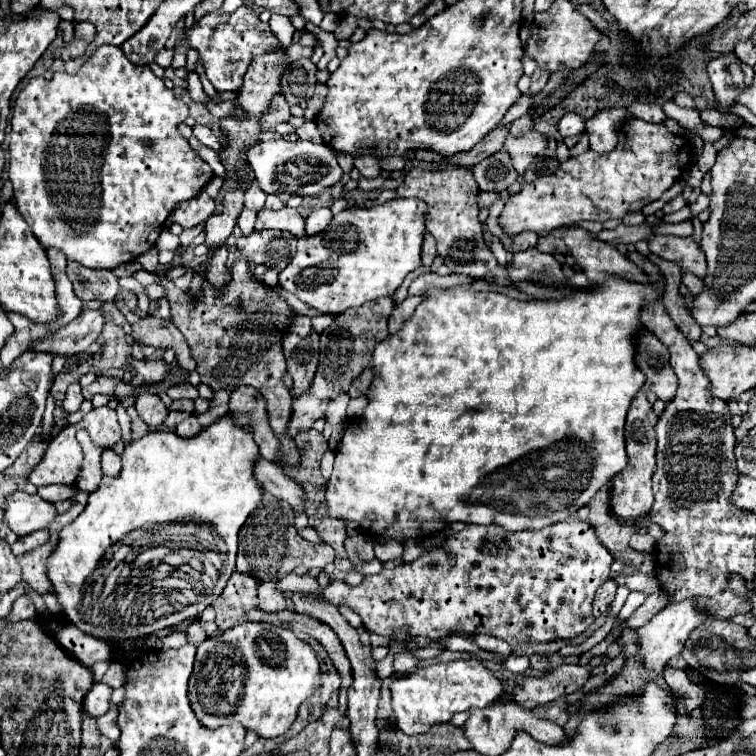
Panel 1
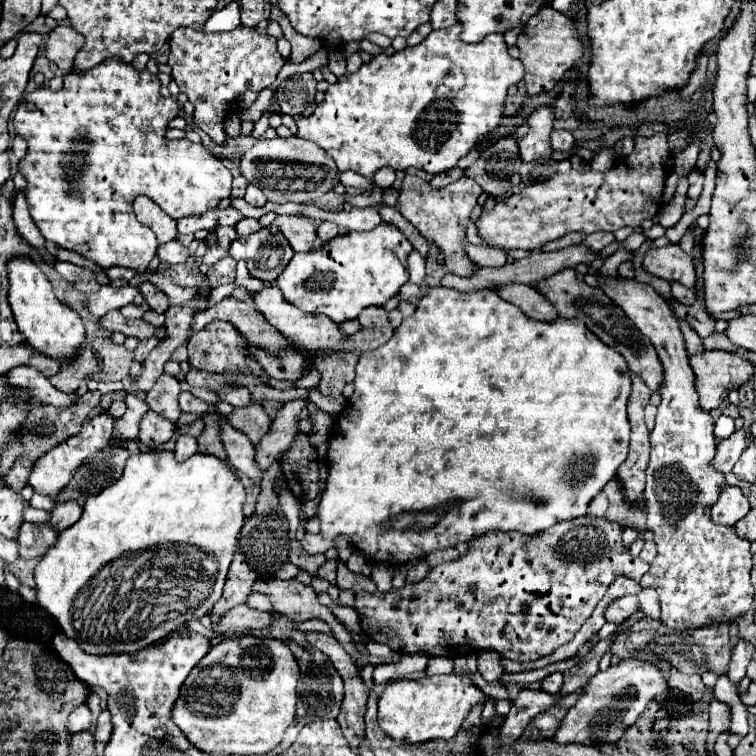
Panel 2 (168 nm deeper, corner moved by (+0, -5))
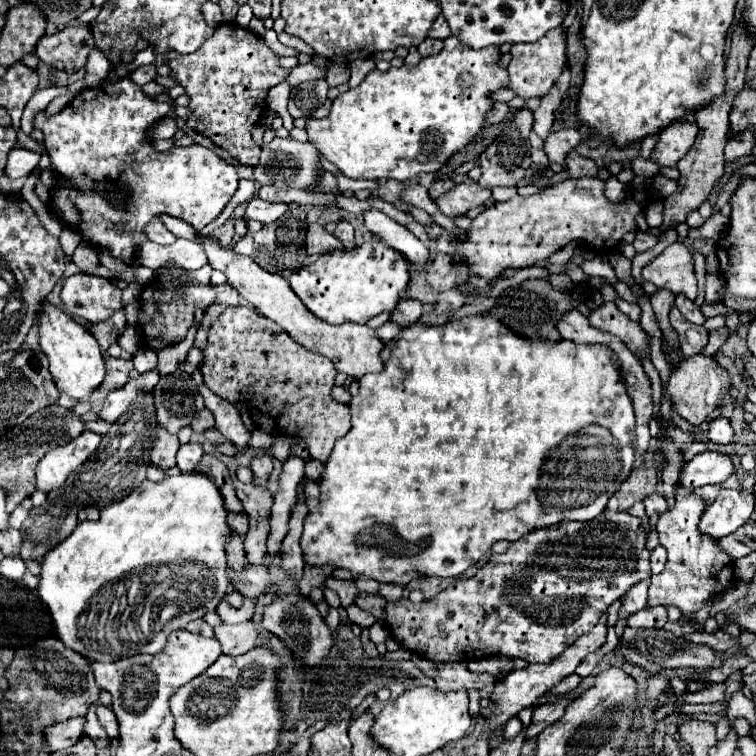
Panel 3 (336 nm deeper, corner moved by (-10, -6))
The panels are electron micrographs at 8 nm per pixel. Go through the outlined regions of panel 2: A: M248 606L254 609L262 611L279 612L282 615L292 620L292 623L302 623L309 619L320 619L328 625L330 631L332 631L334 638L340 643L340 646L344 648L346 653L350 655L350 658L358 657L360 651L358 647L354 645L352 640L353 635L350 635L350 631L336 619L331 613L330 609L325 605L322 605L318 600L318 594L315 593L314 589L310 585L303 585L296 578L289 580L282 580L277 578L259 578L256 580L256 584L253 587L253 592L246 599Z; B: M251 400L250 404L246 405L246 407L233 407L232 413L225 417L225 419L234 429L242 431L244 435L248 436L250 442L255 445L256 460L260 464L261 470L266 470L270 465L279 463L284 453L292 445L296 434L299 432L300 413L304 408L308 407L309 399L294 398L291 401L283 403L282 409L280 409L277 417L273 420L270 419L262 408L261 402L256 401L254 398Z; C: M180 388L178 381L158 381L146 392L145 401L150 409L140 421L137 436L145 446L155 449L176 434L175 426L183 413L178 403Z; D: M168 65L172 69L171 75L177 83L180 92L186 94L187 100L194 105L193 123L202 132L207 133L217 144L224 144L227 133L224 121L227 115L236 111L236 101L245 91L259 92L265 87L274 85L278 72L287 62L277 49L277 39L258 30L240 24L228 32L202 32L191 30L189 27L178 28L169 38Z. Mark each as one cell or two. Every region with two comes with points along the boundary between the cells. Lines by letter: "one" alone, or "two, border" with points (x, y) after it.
A: two, border (253, 590), (258, 590), (268, 597), (273, 611)
B: two, border (271, 420), (268, 432), (256, 445)
C: two, border (150, 409), (161, 414), (175, 425)
D: one

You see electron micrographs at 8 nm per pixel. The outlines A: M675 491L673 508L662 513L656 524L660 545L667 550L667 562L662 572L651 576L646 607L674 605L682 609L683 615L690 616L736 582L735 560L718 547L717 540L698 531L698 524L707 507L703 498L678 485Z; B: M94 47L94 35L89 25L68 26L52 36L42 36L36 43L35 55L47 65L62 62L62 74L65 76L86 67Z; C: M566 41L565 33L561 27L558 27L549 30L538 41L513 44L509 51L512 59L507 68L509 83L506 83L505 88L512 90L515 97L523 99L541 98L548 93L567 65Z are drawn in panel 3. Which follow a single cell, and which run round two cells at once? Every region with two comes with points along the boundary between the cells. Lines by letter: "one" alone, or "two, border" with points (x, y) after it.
A: one
B: one
C: one

